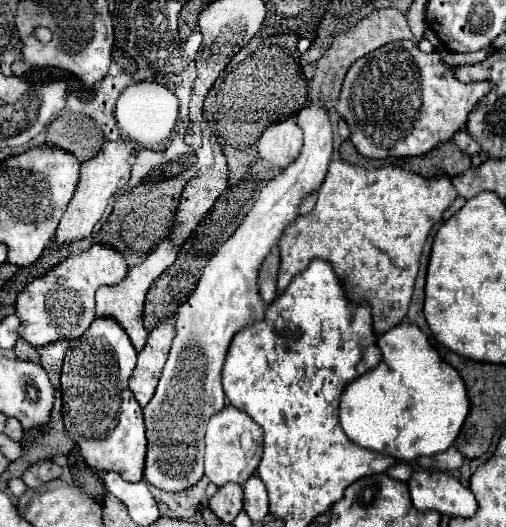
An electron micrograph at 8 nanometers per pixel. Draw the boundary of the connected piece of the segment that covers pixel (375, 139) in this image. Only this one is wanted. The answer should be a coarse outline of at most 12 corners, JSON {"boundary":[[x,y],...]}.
{"boundary":[[398,40],[358,58],[338,114],[366,158],[422,156],[490,82]]}

